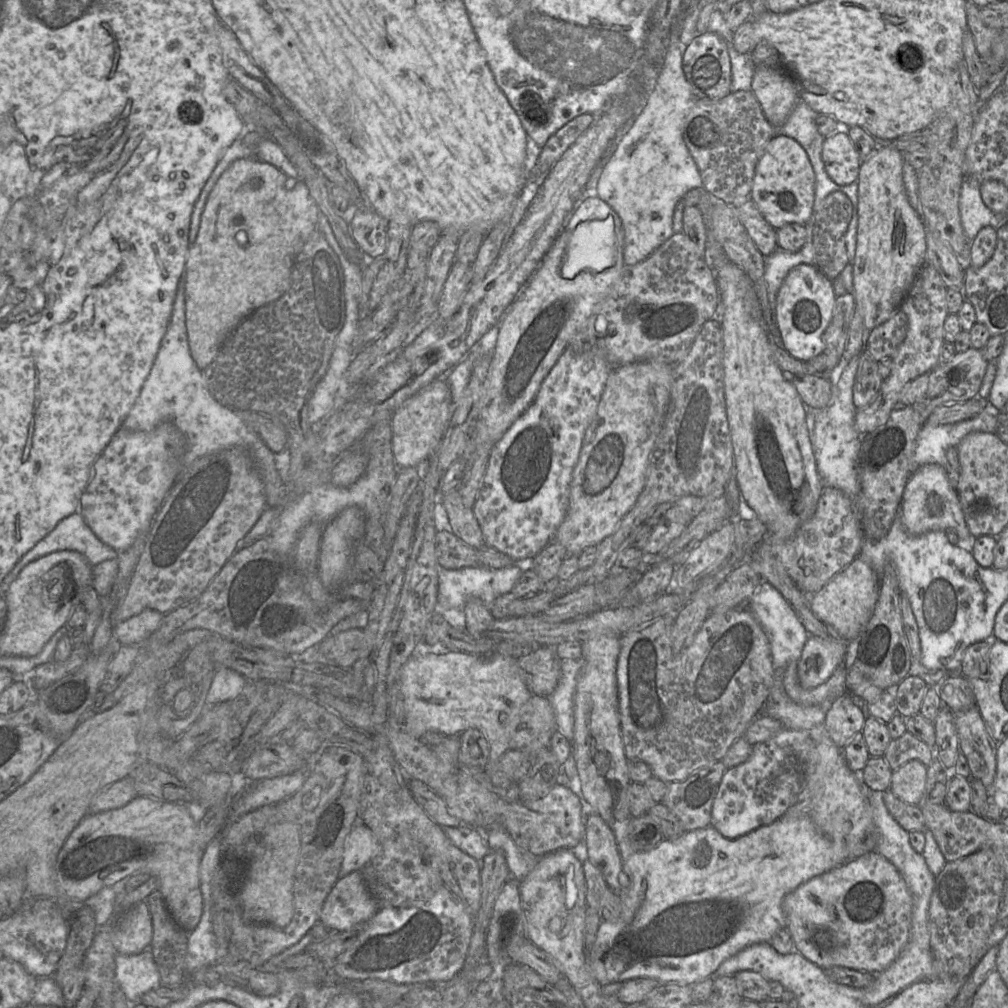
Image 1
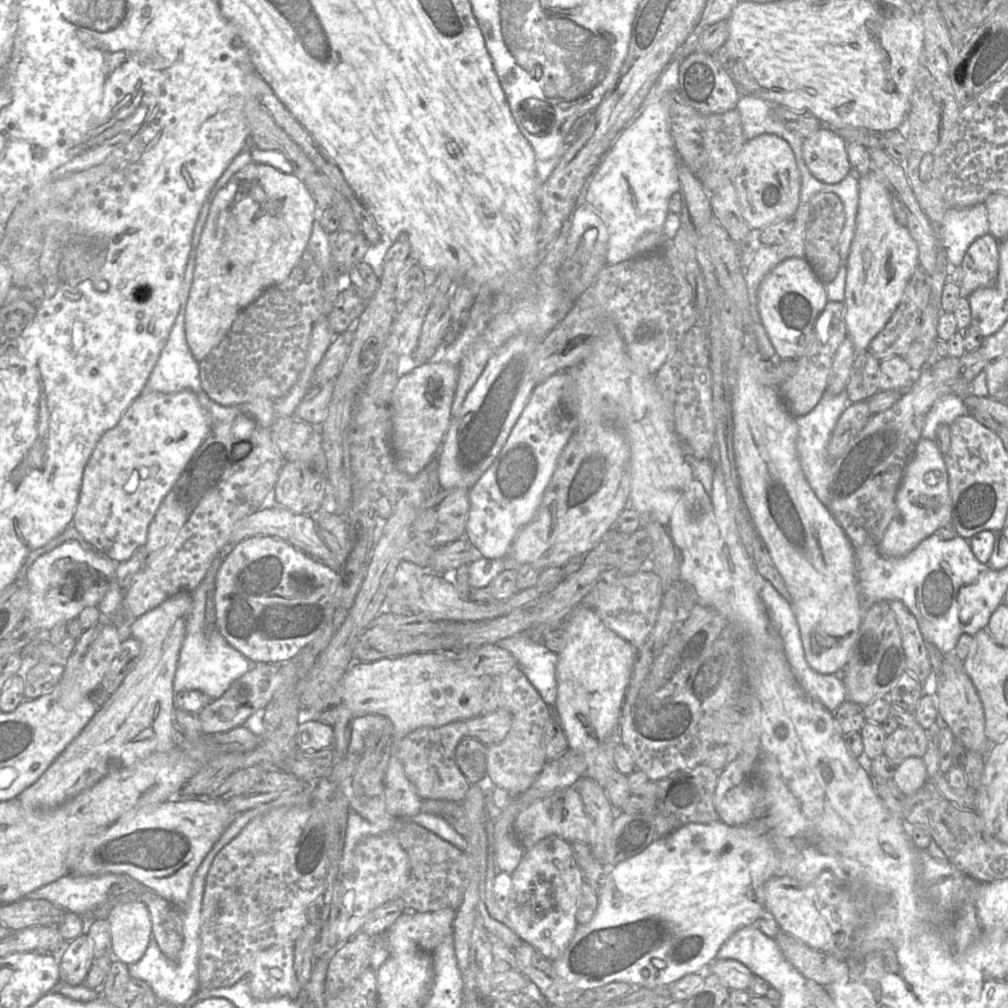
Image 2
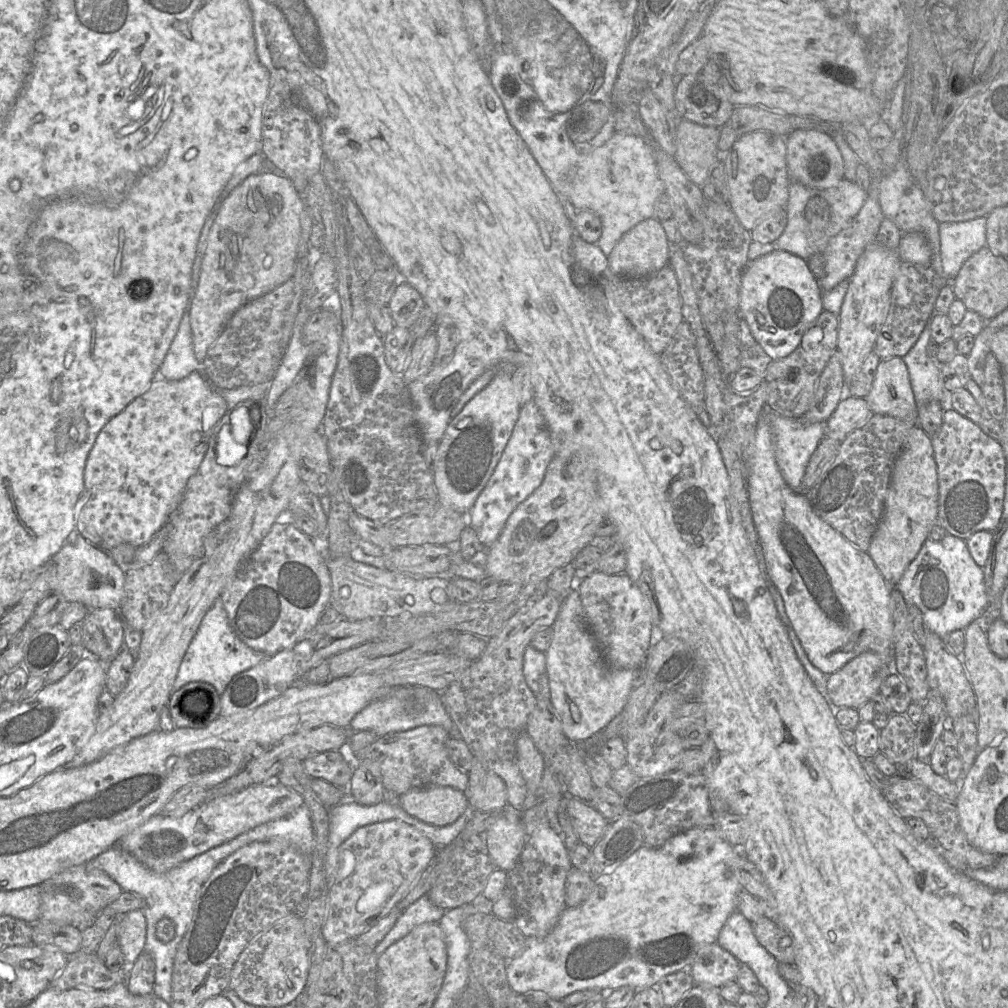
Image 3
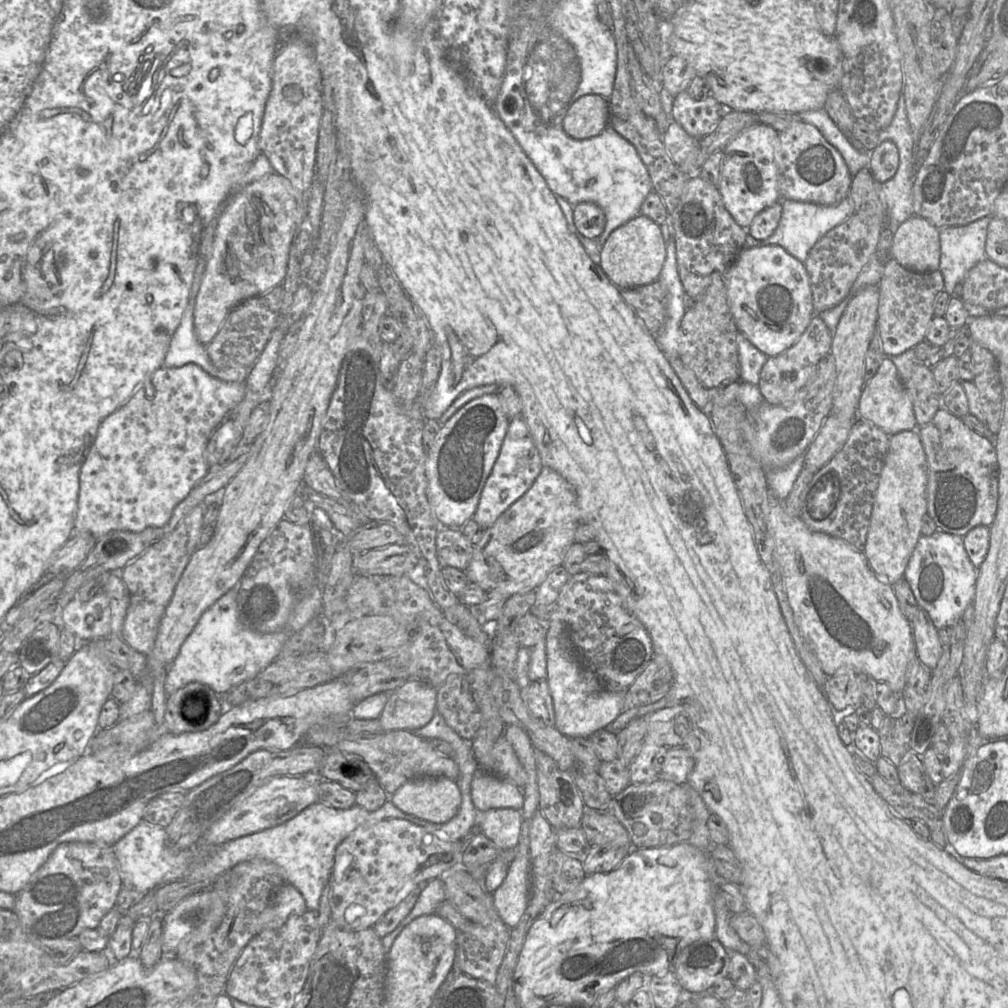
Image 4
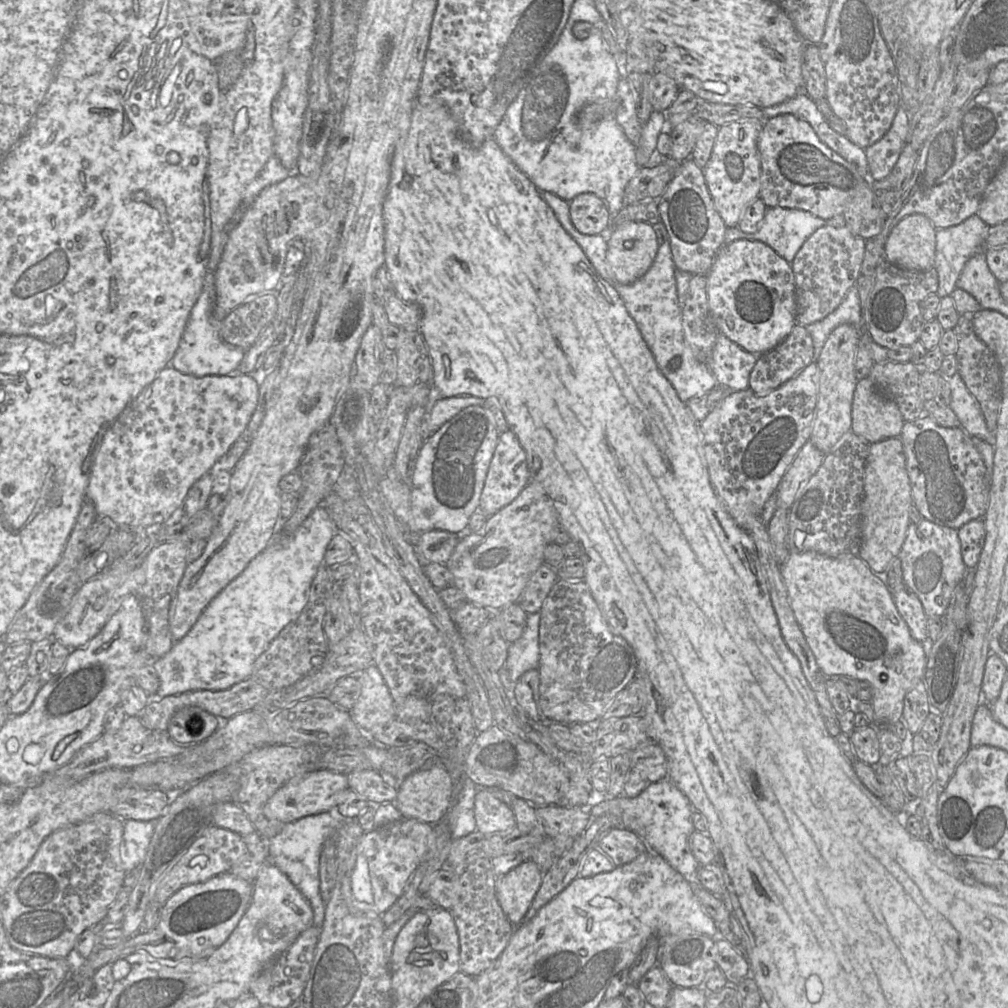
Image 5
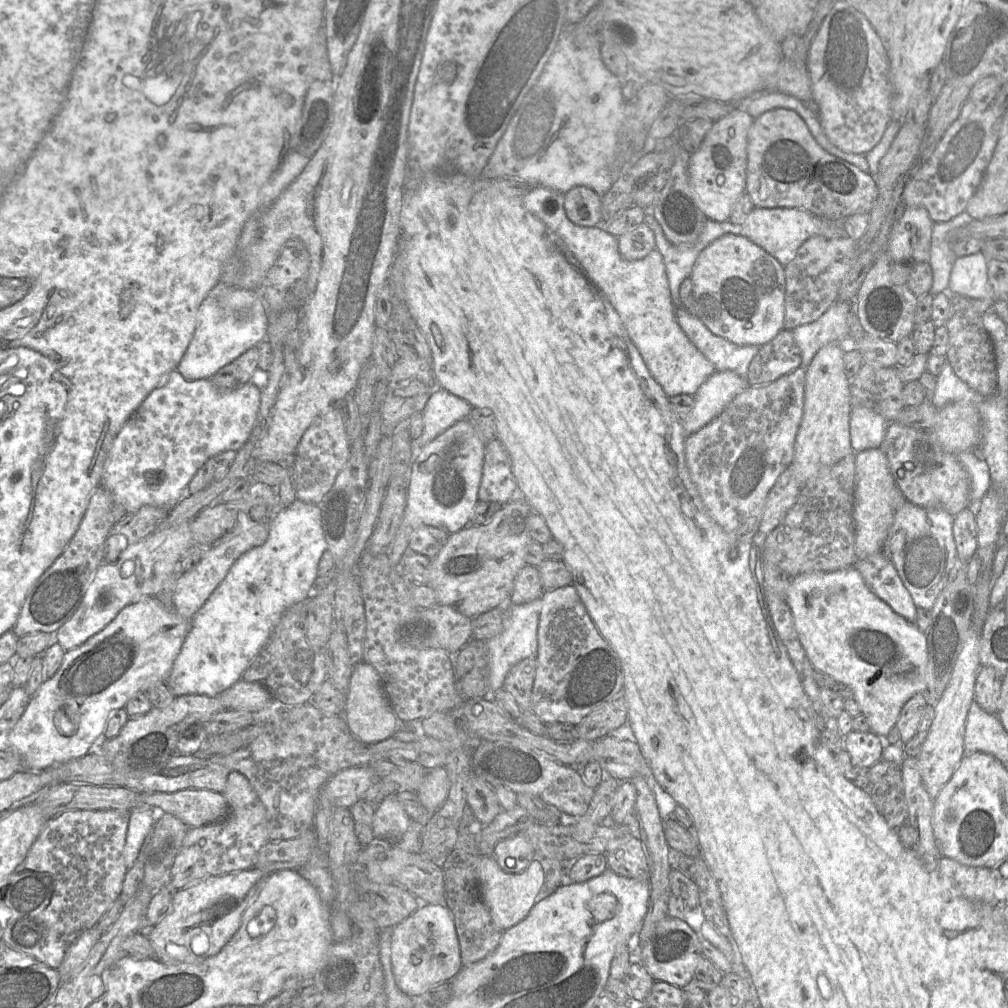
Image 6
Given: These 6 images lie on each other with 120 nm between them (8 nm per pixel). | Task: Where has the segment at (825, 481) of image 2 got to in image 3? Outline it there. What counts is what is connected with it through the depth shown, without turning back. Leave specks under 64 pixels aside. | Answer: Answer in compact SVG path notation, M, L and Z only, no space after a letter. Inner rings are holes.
M776 415L772 420L775 459L792 489L800 489L811 455L825 437L826 422L806 423Z

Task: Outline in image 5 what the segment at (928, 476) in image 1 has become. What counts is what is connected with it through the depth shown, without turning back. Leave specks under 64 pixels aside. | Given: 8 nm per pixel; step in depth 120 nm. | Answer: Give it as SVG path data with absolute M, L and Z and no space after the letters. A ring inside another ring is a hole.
M900 437L888 438L871 444L861 502L862 543L859 556L873 573L886 573L891 561L898 557L911 523L912 505L912 490Z

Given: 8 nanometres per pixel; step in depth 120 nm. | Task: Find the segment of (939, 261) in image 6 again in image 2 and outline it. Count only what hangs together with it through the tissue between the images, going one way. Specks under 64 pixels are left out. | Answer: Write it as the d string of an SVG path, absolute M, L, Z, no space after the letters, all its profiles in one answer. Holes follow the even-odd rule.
M984 203L966 208L948 208L940 227L939 238L951 267L961 265L969 246L989 233L988 212Z

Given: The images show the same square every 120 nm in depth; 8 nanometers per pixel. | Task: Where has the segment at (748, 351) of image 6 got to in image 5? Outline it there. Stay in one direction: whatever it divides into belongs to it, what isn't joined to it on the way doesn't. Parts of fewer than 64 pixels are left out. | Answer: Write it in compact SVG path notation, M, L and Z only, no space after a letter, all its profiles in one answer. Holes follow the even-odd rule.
M719 334L707 365L718 386L729 390L746 390L749 388L750 373L760 356Z

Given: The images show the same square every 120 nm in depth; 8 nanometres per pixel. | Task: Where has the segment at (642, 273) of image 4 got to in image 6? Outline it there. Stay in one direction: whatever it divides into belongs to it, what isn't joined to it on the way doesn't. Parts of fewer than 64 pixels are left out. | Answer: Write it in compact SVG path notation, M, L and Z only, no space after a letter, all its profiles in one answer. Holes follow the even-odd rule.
M645 222L618 237L621 256L626 260L639 260L655 248L655 235Z

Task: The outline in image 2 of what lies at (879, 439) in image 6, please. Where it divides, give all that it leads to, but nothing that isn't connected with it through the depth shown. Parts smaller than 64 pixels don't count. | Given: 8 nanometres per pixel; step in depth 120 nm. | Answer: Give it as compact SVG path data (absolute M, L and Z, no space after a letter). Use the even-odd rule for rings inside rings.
M892 356L880 361L878 388L880 391L897 390L906 393L920 376L910 368L903 357Z

